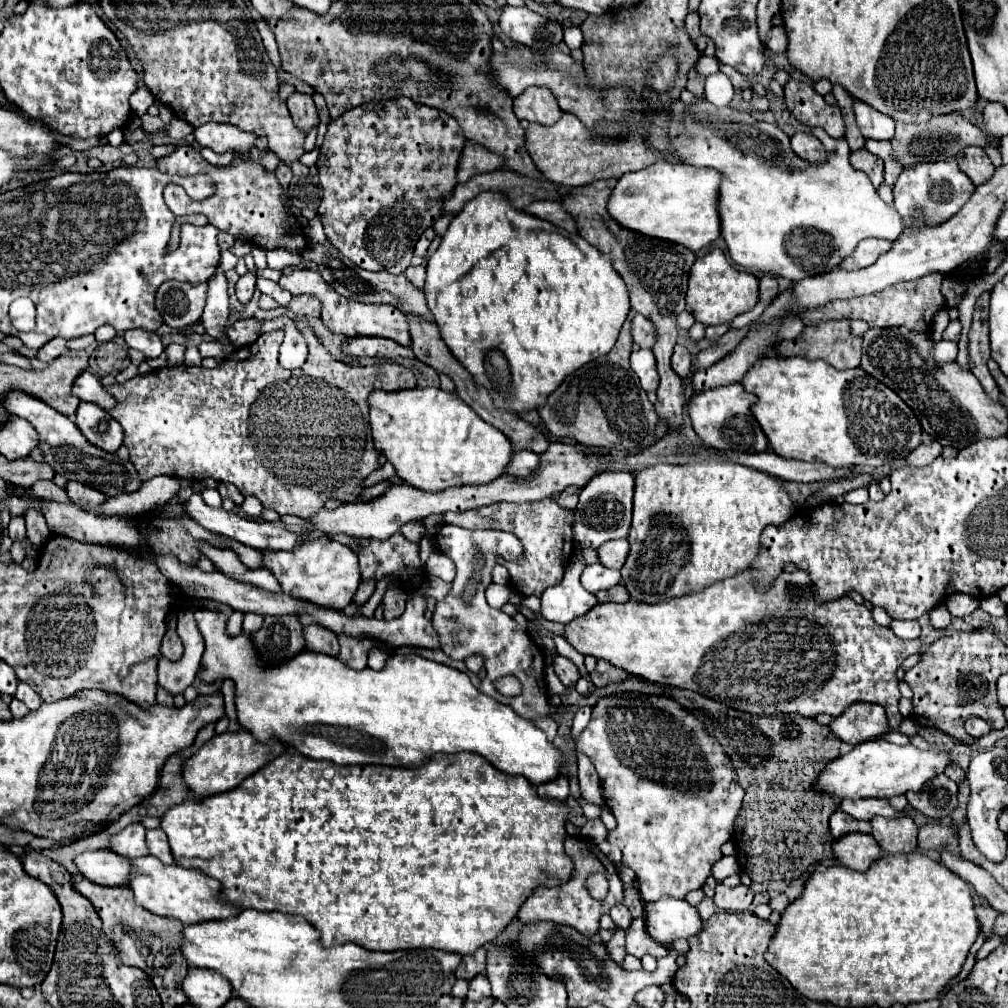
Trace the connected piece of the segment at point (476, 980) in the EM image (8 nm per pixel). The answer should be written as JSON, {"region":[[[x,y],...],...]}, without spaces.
{"region":[[[478,974],[470,980],[470,990],[468,990],[468,1000],[482,1000],[486,996],[490,996],[490,980],[484,974]]]}

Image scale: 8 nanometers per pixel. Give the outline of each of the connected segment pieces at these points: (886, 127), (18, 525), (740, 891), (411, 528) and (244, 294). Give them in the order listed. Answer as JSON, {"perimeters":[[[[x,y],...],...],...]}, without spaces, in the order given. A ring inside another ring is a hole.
{"perimeters":[[[[854,98],[854,116],[856,116],[856,126],[860,128],[864,138],[872,140],[892,140],[894,136],[894,120],[874,108],[870,108],[866,102]]],[[[14,516],[14,518],[10,520],[10,526],[8,526],[8,530],[10,530],[10,538],[12,538],[12,540],[22,540],[22,538],[26,536],[24,518],[22,518],[22,516]]],[[[724,884],[716,886],[716,894],[714,894],[714,902],[720,910],[726,912],[744,912],[750,902],[752,902],[752,890],[746,886],[736,886],[736,888],[728,888]]],[[[408,522],[408,524],[404,524],[404,526],[400,528],[400,532],[402,532],[404,538],[410,540],[410,542],[420,542],[420,538],[422,538],[422,534],[424,534],[420,522]]],[[[252,272],[240,276],[240,280],[236,282],[236,296],[238,296],[238,300],[242,304],[248,304],[250,302],[250,298],[252,298],[252,294],[256,290],[254,284],[256,284],[256,274],[252,274]]]]}

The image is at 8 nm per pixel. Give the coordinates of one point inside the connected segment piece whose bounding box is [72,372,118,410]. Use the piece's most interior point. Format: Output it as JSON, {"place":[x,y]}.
{"place":[87,387]}

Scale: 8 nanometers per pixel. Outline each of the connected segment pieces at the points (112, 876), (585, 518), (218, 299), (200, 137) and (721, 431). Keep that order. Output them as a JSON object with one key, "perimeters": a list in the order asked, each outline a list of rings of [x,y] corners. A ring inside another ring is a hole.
{"perimeters":[[[[110,850],[82,852],[74,858],[78,872],[100,886],[122,886],[130,876],[130,860]]],[[[602,472],[594,476],[580,492],[580,502],[574,512],[574,540],[582,548],[600,548],[610,538],[624,538],[630,532],[632,520],[632,490],[634,474]]],[[[218,268],[214,276],[208,280],[208,294],[206,294],[206,306],[200,316],[200,324],[204,326],[206,334],[214,336],[220,342],[226,342],[224,336],[224,324],[230,316],[230,302],[228,302],[228,282],[224,272]]],[[[206,122],[194,130],[194,138],[200,146],[212,148],[214,152],[226,152],[230,148],[234,152],[244,154],[254,146],[258,136],[244,132],[244,130],[238,130],[230,124]]],[[[732,384],[732,386],[720,386],[720,388],[694,394],[688,402],[688,412],[696,434],[708,448],[762,452],[768,448],[768,438],[764,436],[760,424],[750,412],[754,402],[756,402],[756,396],[750,394],[742,384]]]]}

